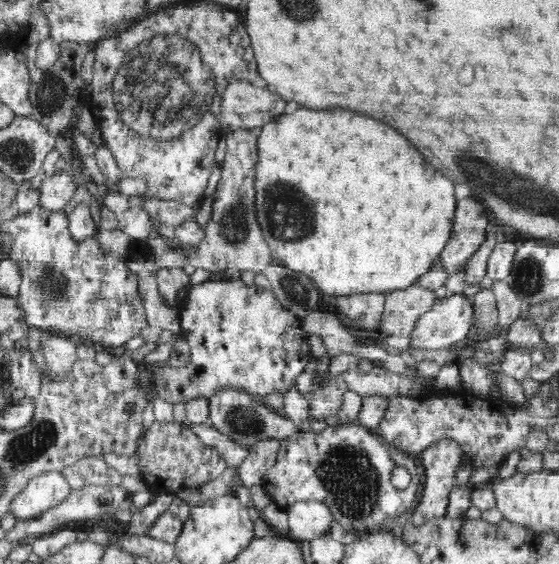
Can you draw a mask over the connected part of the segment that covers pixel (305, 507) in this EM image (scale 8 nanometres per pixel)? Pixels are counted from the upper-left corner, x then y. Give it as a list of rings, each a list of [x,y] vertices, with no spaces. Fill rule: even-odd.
[[[321,501],[296,502],[286,507],[288,537],[297,542],[310,541],[322,534],[330,533],[335,517],[329,507]]]

